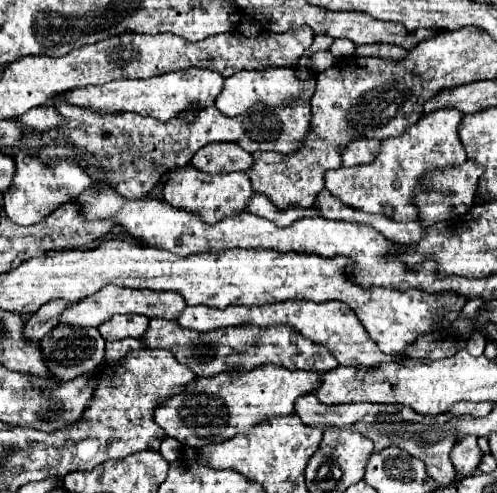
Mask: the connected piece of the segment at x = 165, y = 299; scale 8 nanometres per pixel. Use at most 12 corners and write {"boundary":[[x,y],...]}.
{"boundary":[[107,285],[69,303],[59,325],[99,327],[119,313],[177,319],[171,291]]}

